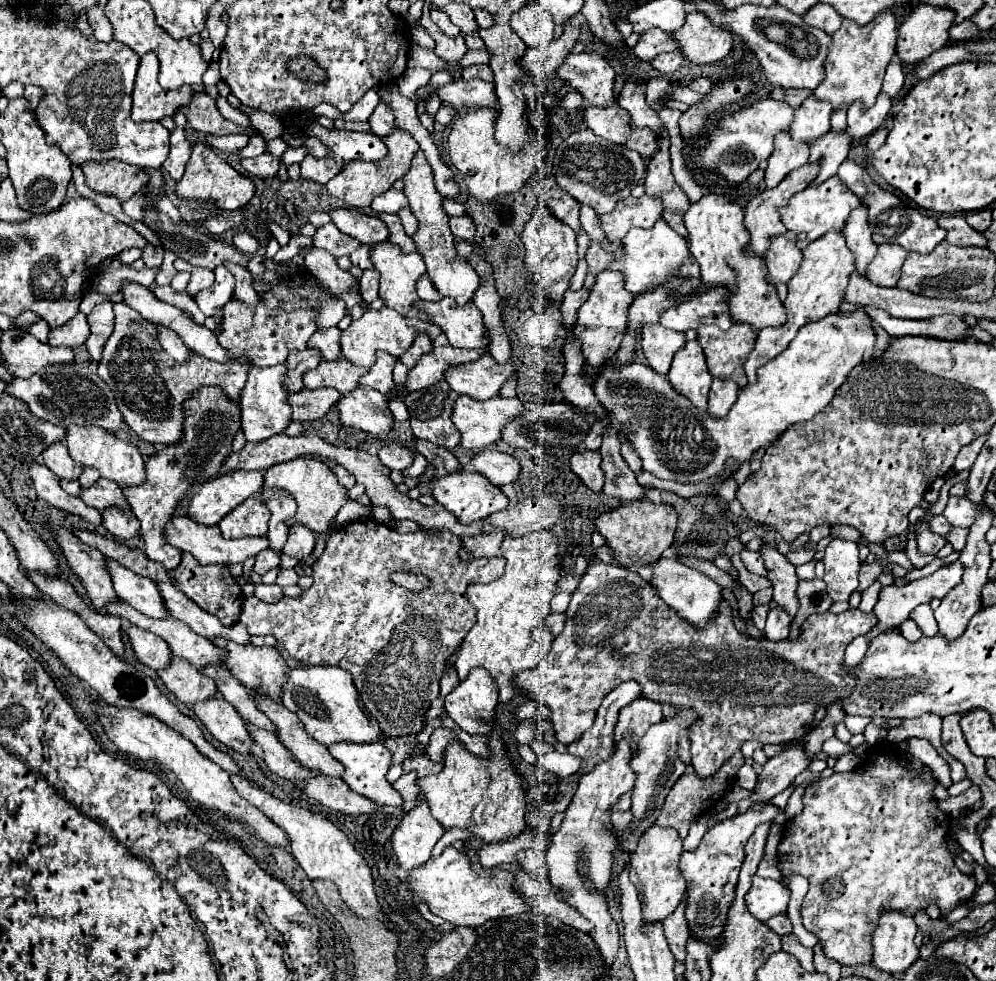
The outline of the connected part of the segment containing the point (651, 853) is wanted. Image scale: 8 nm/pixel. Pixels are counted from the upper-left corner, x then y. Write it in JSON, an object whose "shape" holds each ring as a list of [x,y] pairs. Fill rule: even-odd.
{"shape":[[[654,823],[642,833],[642,837],[638,839],[638,847],[630,853],[630,881],[636,885],[642,897],[648,921],[666,919],[684,897],[686,881],[678,867],[682,851],[682,839],[678,837],[678,833],[670,827],[660,827],[658,823]]]}

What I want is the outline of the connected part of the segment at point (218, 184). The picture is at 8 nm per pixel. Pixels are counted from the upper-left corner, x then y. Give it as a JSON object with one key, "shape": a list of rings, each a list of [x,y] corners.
{"shape":[[[196,143],[192,147],[190,161],[186,163],[186,173],[178,181],[176,193],[186,197],[186,199],[192,199],[196,203],[212,199],[212,201],[216,201],[216,205],[220,209],[238,209],[238,207],[244,207],[254,197],[256,185],[254,185],[254,181],[250,177],[240,175],[232,165],[228,165],[210,145]]]}

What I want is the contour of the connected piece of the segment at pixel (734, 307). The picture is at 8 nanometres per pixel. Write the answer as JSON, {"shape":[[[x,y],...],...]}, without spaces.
{"shape":[[[708,193],[700,201],[694,201],[684,215],[690,251],[700,263],[700,275],[706,283],[716,283],[730,289],[730,313],[736,321],[750,323],[756,329],[780,325],[786,321],[786,313],[778,299],[776,287],[766,281],[766,271],[760,271],[764,261],[756,255],[742,255],[742,249],[750,241],[742,219],[742,207],[724,195]]]}

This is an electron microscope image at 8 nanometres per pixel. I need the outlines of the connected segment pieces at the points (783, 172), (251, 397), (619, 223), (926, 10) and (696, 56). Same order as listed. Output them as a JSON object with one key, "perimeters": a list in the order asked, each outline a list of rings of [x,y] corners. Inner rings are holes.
{"perimeters":[[[[780,133],[776,137],[776,149],[772,157],[768,159],[766,167],[766,189],[774,189],[778,183],[784,181],[784,177],[808,163],[808,145],[798,145],[796,141],[790,141],[788,133]]],[[[238,355],[238,361],[242,361],[242,365],[248,365],[248,379],[246,379],[246,387],[242,391],[242,399],[240,399],[242,431],[244,431],[246,439],[256,443],[256,441],[268,439],[270,435],[282,433],[290,423],[288,389],[284,385],[286,371],[288,371],[286,363],[278,363],[272,367],[256,367],[256,365],[250,365],[250,361],[242,355]]],[[[630,195],[622,205],[618,205],[618,209],[614,209],[614,213],[600,217],[602,229],[610,241],[622,241],[632,227],[650,229],[658,219],[662,219],[662,209],[660,197],[642,195],[636,199]]],[[[920,3],[902,23],[898,31],[896,53],[904,63],[920,63],[934,51],[950,43],[950,27],[954,25],[956,13],[946,7],[934,7]]],[[[692,11],[686,15],[686,23],[672,35],[678,41],[678,49],[696,65],[716,63],[732,49],[732,33],[714,25],[704,13]]]]}

